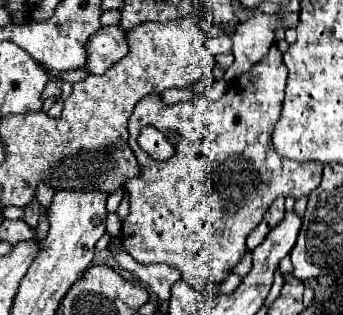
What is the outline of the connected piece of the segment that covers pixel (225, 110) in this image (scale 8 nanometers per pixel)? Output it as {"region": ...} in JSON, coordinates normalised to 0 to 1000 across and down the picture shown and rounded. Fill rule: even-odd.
{"region":[[[793,146],[781,178],[770,178],[723,229],[671,260],[665,292],[636,324],[606,324],[601,311],[583,311],[560,324],[484,337],[466,317],[466,298],[431,298],[397,330],[373,394],[373,457],[402,521],[414,527],[414,552],[362,584],[362,597],[379,610],[379,679],[356,711],[356,781],[397,832],[496,838],[519,851],[531,863],[531,889],[566,908],[571,921],[630,908],[671,876],[676,851],[717,806],[717,756],[729,730],[741,730],[741,717],[764,705],[799,629],[857,622],[869,635],[933,590],[933,514],[857,514],[822,502],[805,489],[787,451],[799,394],[822,362],[834,248],[840,222],[822,197],[822,165],[805,146]],[[420,400],[449,400],[472,419],[501,413],[525,432],[513,457],[513,489],[496,508],[461,514],[420,489],[420,476],[402,463],[402,425]]]}

